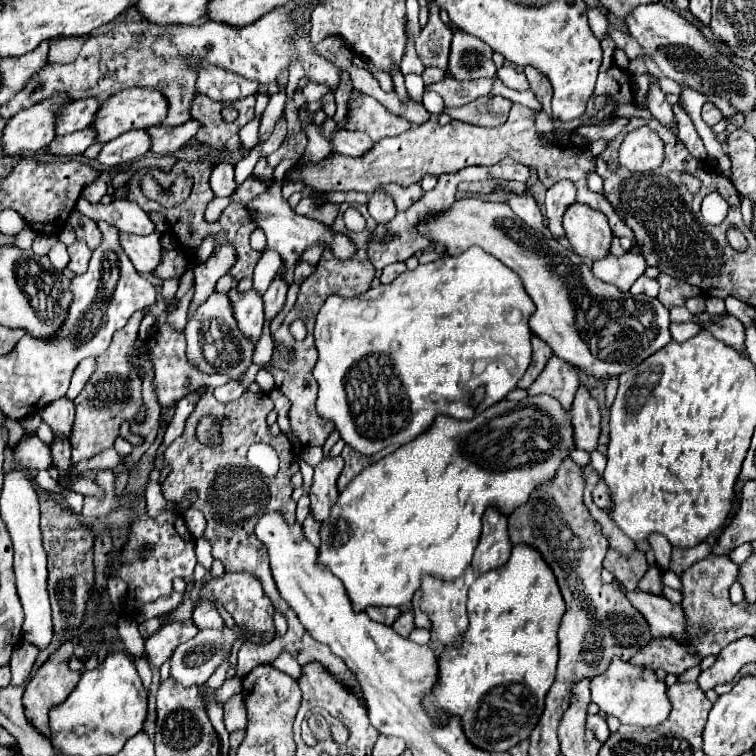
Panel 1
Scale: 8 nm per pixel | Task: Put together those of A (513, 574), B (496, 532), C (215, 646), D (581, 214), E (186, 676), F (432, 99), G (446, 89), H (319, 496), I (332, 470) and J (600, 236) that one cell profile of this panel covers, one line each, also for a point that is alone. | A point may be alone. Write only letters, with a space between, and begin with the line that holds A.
A
B
C E
D J
F
G
H I

